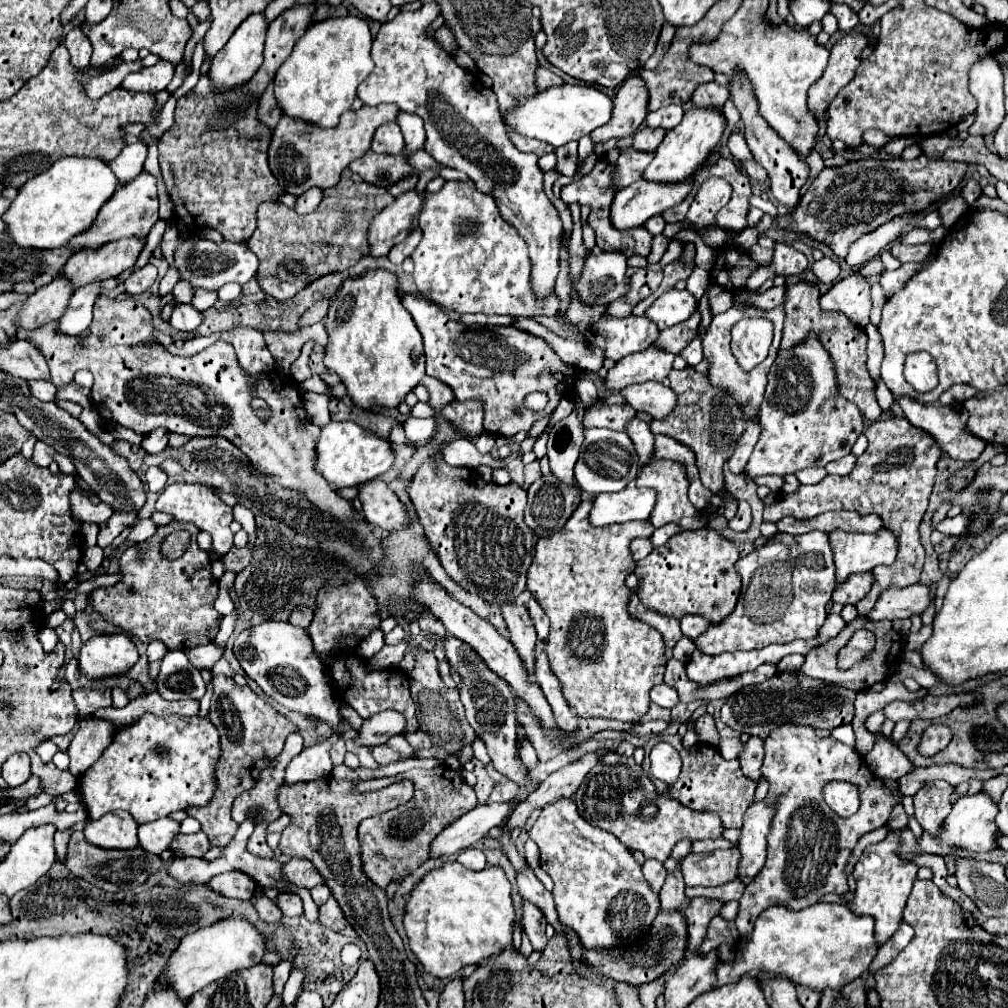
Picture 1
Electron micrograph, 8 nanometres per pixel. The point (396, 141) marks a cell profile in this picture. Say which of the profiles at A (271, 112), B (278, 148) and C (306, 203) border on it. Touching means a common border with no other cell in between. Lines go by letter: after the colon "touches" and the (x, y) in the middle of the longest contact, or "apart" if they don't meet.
A: apart
B: touches (376, 130)
C: apart

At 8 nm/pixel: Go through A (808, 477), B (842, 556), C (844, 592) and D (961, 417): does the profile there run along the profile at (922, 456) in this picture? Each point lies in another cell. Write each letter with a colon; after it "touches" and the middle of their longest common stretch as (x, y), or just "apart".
A: touches (813, 484)
B: touches (896, 553)
C: touches (870, 588)
D: touches (926, 432)

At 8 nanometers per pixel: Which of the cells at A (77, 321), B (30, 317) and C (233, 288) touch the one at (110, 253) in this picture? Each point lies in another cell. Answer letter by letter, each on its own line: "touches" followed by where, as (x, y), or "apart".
A: touches (88, 283)
B: touches (70, 280)
C: apart

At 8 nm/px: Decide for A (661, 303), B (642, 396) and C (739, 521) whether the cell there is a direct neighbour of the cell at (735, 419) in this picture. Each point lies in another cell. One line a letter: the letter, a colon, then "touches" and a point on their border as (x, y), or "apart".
A: apart
B: touches (675, 406)
C: touches (736, 510)

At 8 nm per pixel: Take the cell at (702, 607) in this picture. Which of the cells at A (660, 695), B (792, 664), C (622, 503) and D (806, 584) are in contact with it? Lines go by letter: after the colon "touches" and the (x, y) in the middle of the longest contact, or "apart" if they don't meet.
A: apart
B: apart
C: apart
D: touches (738, 593)

